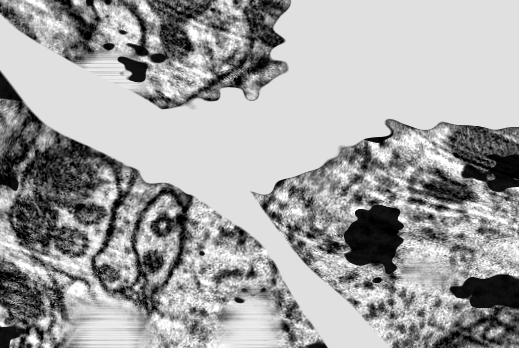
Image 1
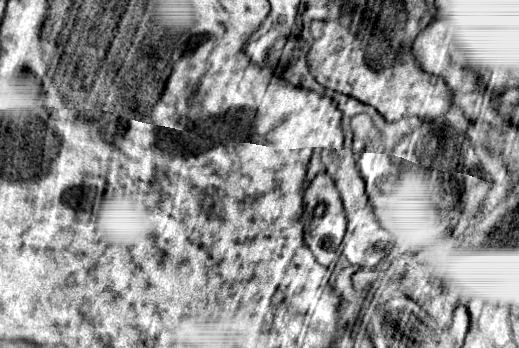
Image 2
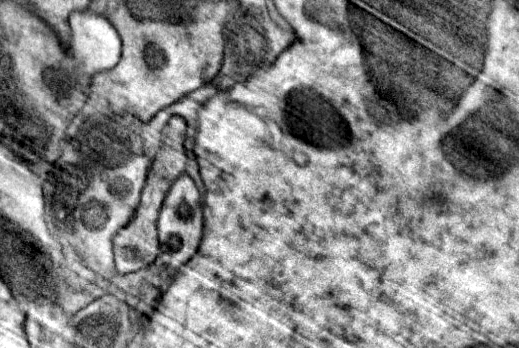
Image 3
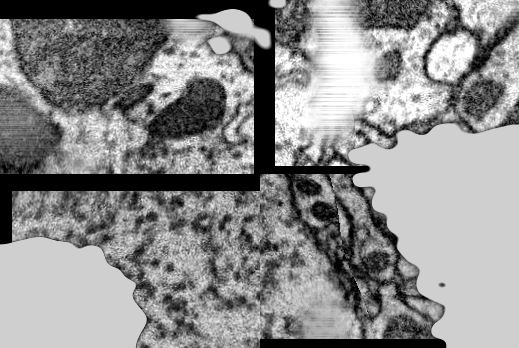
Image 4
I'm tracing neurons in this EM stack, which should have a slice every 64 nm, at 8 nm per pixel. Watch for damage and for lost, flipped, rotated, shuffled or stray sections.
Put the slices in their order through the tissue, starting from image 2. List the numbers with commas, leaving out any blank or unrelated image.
2, 1, 3, 4

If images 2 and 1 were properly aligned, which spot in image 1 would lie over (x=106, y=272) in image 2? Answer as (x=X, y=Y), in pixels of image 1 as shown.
(x=427, y=250)

